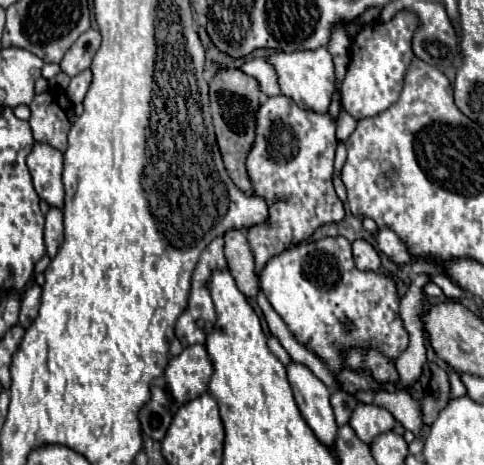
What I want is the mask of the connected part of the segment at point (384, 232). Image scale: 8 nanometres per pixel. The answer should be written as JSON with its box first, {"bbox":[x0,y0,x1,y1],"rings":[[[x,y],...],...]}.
{"bbox":[376,228,416,266],"rings":[[[378,228],[376,232],[376,240],[378,240],[378,248],[392,258],[396,264],[406,266],[408,262],[414,262],[416,258],[406,250],[406,244],[390,230],[390,228]]]}

